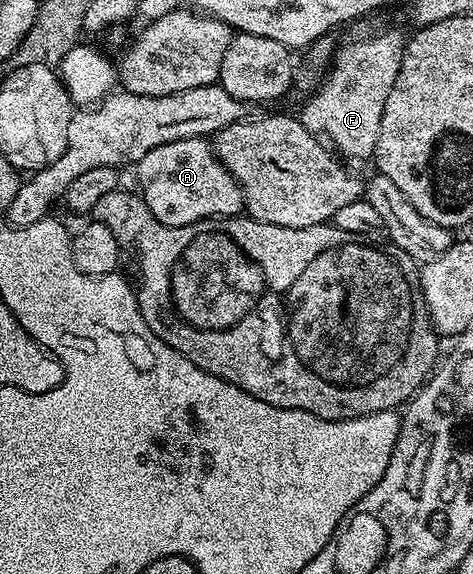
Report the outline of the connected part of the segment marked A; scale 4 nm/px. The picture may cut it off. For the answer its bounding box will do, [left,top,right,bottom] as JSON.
[137,137,244,226]

